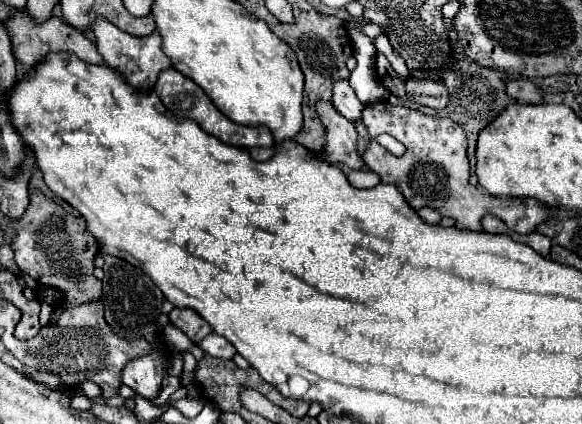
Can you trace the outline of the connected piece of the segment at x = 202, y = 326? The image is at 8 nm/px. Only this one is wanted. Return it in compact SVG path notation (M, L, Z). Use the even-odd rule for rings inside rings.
M173 309L169 313L171 323L181 329L193 343L199 343L201 339L205 339L211 333L209 323L205 323L205 319L201 319L193 309Z

